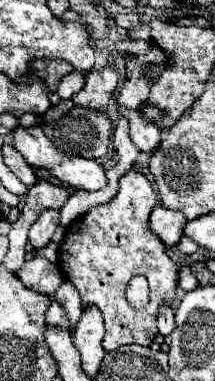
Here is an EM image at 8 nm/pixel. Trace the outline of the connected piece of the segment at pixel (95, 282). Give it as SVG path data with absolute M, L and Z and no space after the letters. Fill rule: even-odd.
M127 170L119 178L119 192L107 204L93 206L87 214L77 218L69 228L59 248L59 266L65 278L75 284L81 294L83 306L95 304L105 320L103 348L117 350L123 344L147 346L157 334L157 308L163 300L175 298L179 270L169 258L167 248L149 230L149 214L157 204L157 194L141 172ZM143 274L149 280L149 304L143 310L135 310L125 300L125 288L129 280Z

